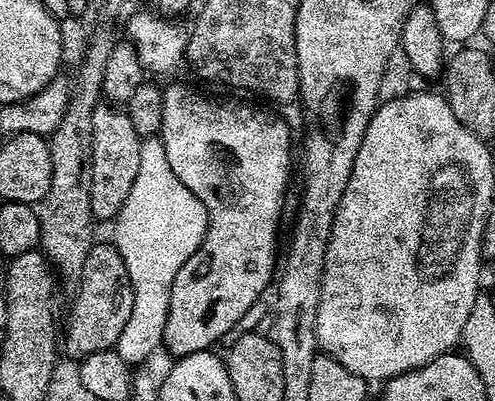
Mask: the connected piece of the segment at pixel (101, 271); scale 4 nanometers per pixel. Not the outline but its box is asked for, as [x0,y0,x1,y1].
[64,241,132,360]

